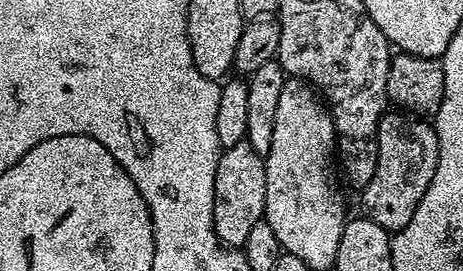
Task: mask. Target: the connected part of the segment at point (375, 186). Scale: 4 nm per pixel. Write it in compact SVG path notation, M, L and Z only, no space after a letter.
M387 112L382 115L376 143L376 168L372 180L361 187L362 206L365 217L370 218L380 228L397 232L412 220L420 200L424 200L424 192L428 192L428 184L432 184L432 176L438 163L438 132L429 121L405 112Z

